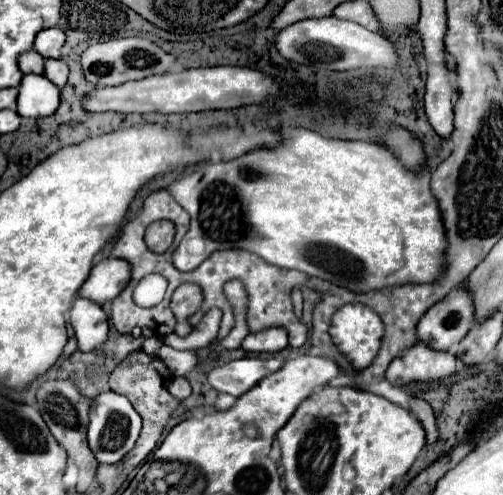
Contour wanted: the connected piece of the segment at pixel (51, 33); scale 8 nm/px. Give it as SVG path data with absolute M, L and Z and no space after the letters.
M45 28L37 34L33 42L33 50L39 52L43 58L61 58L59 50L65 42L65 34L59 28Z

